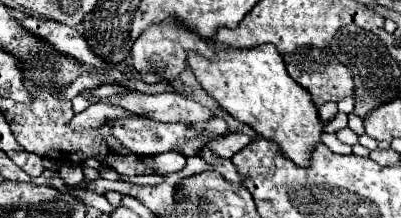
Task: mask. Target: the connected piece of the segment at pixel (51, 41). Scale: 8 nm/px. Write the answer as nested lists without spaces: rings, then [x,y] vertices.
[[[23,16],[19,22],[27,32],[41,38],[55,52],[69,56],[73,60],[79,60],[83,64],[95,66],[95,68],[105,68],[105,62],[101,62],[101,58],[93,56],[85,38],[81,38],[81,32],[75,26],[67,26],[67,24],[61,24],[55,20],[39,20],[33,16]]]

